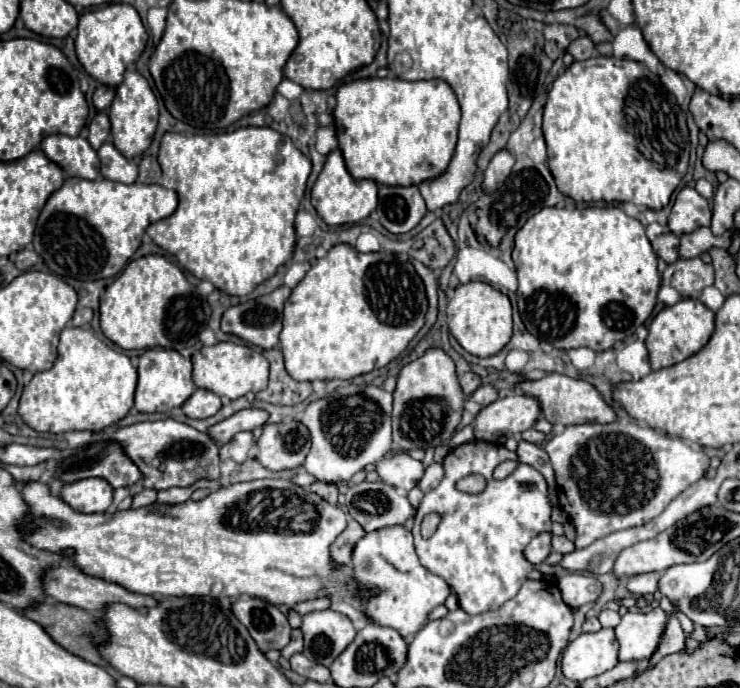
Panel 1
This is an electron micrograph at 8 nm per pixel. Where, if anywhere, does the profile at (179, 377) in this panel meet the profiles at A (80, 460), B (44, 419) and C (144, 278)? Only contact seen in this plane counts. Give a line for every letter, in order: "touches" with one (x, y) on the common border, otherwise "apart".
A: apart
B: touches (136, 384)
C: touches (165, 348)

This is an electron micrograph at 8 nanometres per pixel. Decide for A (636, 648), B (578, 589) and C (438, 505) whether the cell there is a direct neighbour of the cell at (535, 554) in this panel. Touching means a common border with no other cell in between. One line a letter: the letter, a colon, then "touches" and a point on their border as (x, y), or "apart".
A: apart
B: apart
C: touches (527, 545)

